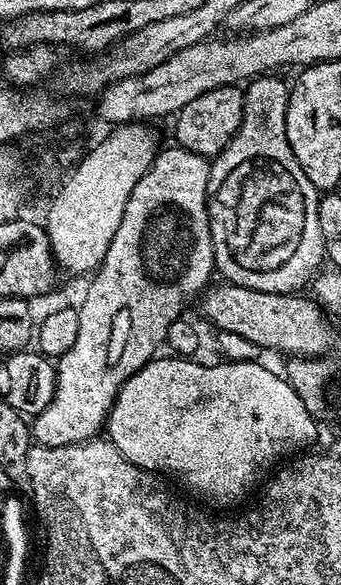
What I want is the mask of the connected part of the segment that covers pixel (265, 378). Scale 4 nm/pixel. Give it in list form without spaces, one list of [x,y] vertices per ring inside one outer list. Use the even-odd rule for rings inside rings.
[[[154,357],[150,359],[144,367],[139,368],[136,373],[121,386],[119,393],[113,399],[113,408],[109,410],[107,438],[115,449],[119,449],[119,453],[123,453],[123,457],[127,457],[127,461],[131,461],[136,467],[141,467],[145,471],[160,473],[162,476],[170,475],[171,478],[178,479],[191,494],[198,495],[198,497],[202,499],[202,501],[200,500],[202,504],[214,503],[217,507],[233,507],[236,503],[243,502],[244,499],[256,489],[257,482],[259,482],[261,478],[264,480],[266,476],[278,466],[277,458],[279,458],[280,455],[285,455],[288,451],[298,450],[297,452],[300,452],[302,449],[305,449],[300,449],[300,447],[305,447],[308,443],[316,441],[317,423],[313,420],[316,419],[314,412],[309,411],[307,405],[303,405],[299,393],[295,393],[295,389],[289,384],[288,378],[286,378],[284,374],[278,373],[278,375],[276,375],[271,368],[264,367],[263,362],[220,361],[221,363],[213,363],[210,367],[204,367],[201,363],[193,363],[197,361],[189,357],[169,357],[173,359],[161,358],[162,357]]]

